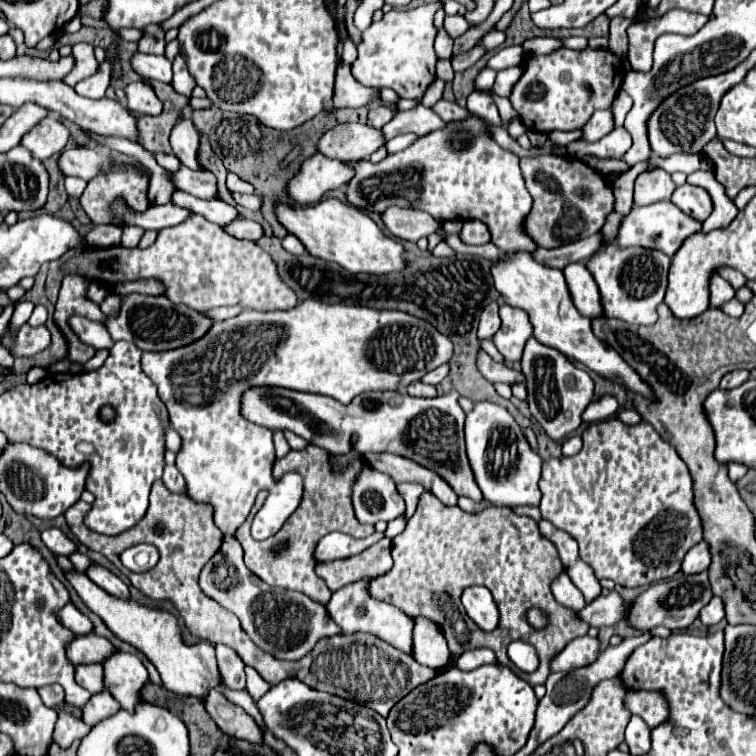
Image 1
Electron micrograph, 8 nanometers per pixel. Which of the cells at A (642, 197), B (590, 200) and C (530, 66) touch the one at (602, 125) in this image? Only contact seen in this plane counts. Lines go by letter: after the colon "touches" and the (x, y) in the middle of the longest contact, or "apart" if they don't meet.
A: apart
B: apart
C: touches (592, 114)

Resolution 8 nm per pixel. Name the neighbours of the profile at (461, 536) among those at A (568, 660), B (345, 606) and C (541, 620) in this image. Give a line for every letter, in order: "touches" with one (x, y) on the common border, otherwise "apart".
A: touches (564, 649)
B: touches (387, 602)
C: touches (529, 623)

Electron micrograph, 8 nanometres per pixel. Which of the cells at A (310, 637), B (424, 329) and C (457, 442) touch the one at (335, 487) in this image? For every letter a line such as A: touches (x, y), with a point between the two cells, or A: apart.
A: touches (286, 588)
B: touches (251, 509)
C: touches (320, 447)

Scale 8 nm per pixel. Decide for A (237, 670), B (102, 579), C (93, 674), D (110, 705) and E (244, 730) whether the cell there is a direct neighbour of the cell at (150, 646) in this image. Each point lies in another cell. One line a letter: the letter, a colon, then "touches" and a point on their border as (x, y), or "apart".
A: touches (217, 663)
B: touches (103, 589)
C: apart
D: apart
E: touches (208, 690)

